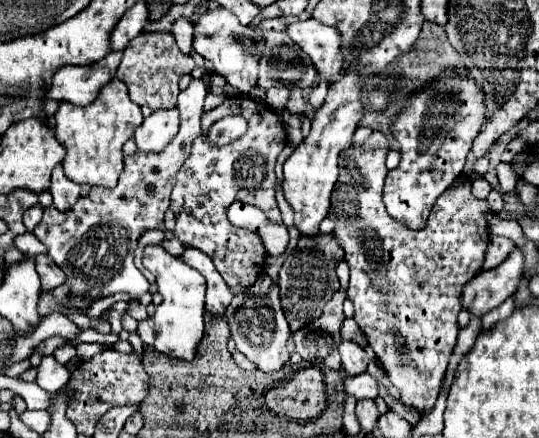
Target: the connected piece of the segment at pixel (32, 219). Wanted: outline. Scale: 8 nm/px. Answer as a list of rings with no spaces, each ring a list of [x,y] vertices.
[[[39,205],[31,207],[29,211],[25,211],[25,215],[23,215],[23,223],[25,223],[25,227],[27,227],[29,233],[33,233],[33,229],[39,225],[41,215],[43,215],[43,209],[41,209]]]

